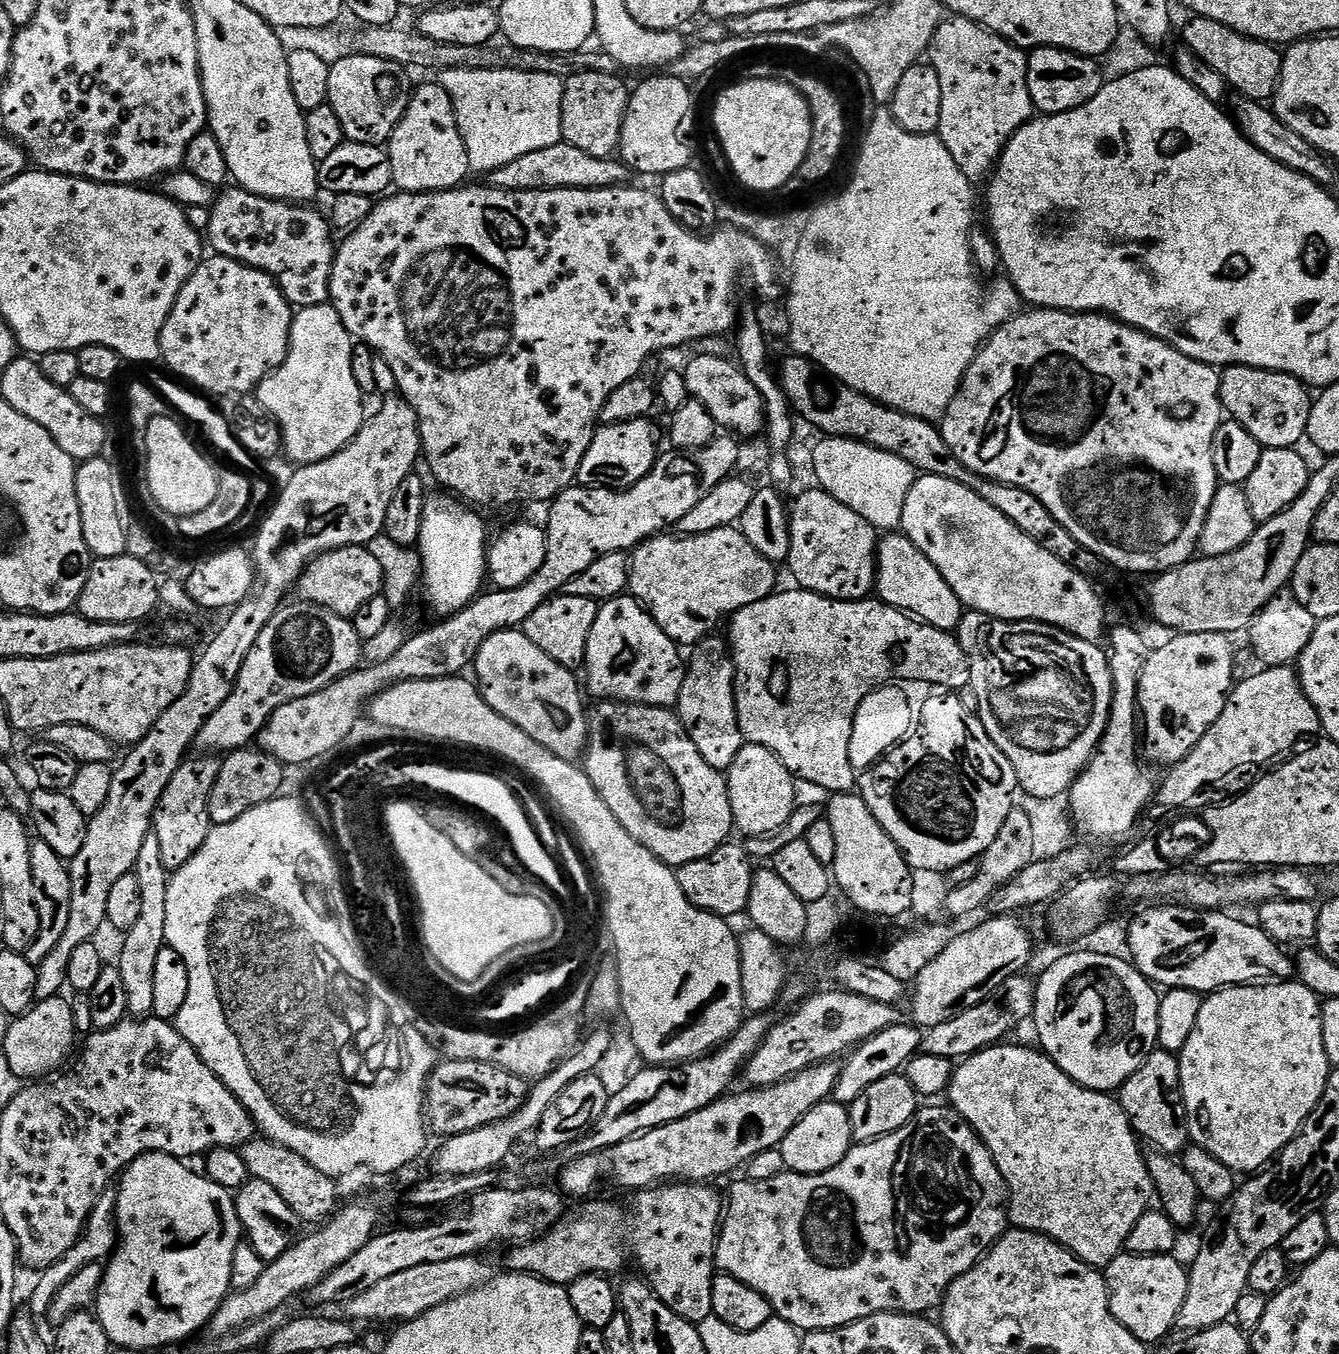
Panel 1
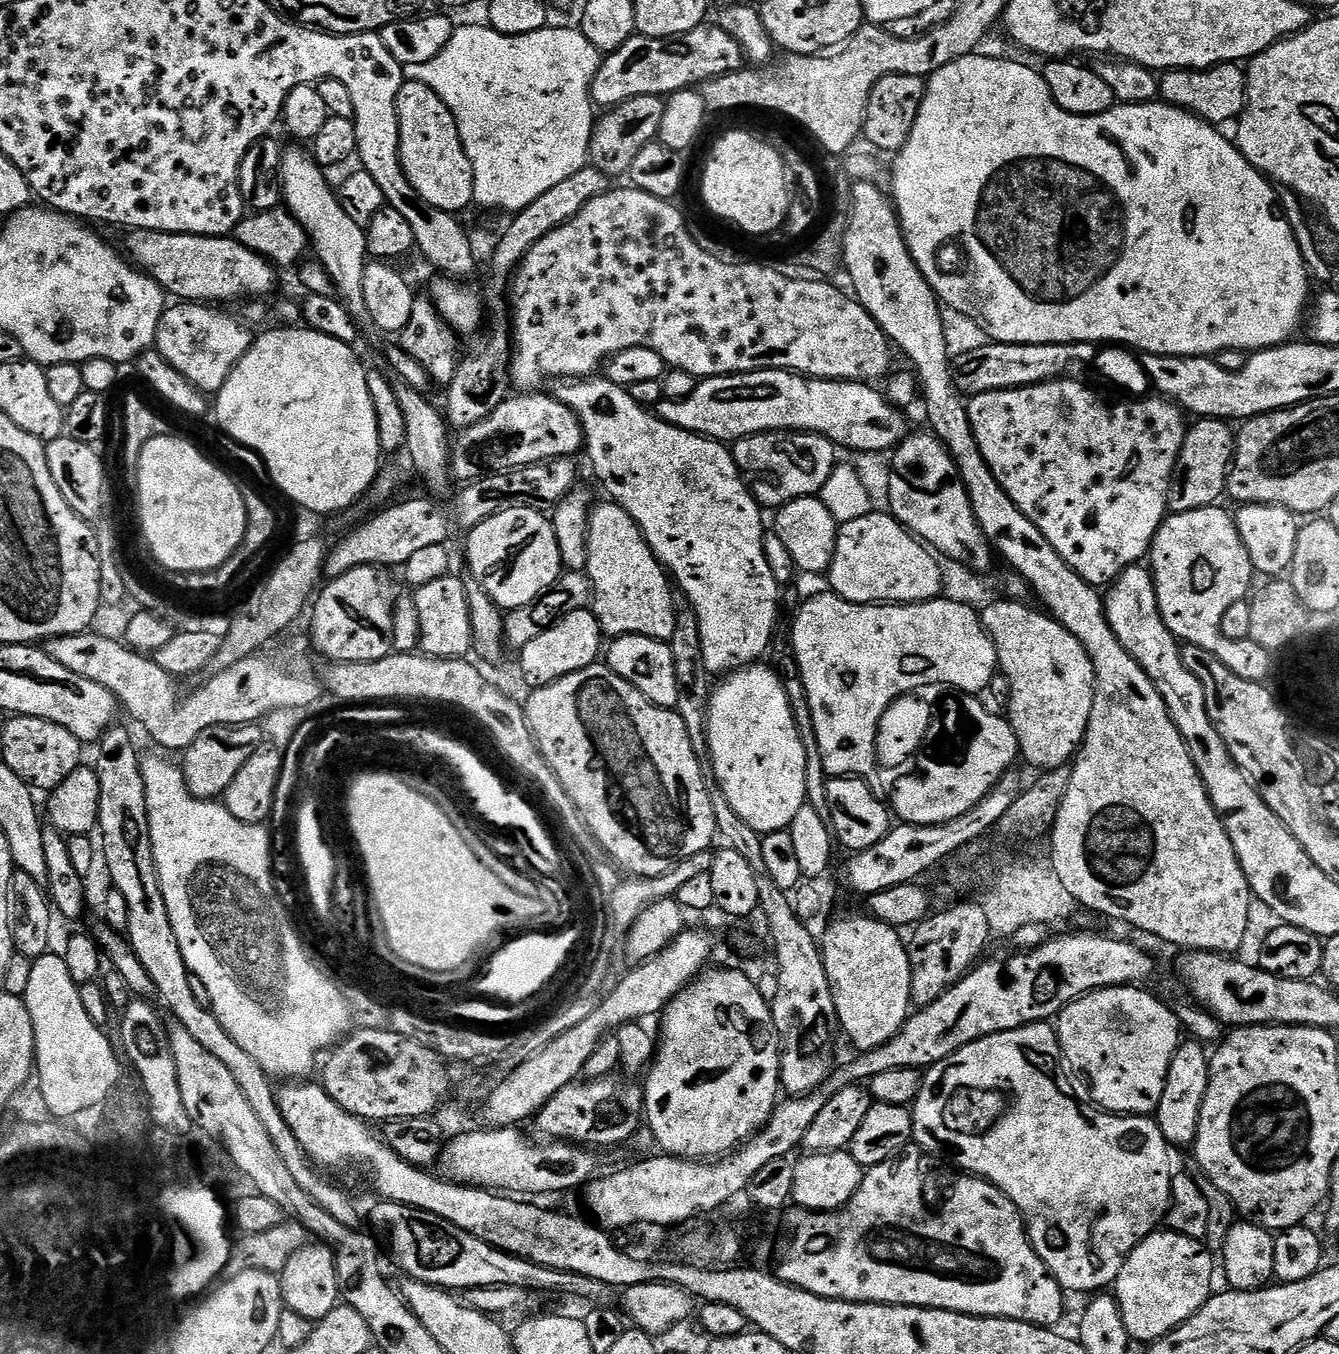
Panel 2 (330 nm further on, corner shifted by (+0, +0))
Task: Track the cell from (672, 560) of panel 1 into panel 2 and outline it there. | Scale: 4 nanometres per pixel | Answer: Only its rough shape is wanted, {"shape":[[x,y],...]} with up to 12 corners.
{"shape":[[588,517],[590,611],[605,637],[668,642],[674,588],[634,518]]}

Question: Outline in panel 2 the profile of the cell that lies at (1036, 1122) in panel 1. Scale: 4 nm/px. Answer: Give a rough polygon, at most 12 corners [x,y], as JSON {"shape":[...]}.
{"shape":[[1051,1023],[923,1073],[912,1140],[1001,1188],[1069,1293],[1172,1200],[1155,1119],[1076,1093]]}

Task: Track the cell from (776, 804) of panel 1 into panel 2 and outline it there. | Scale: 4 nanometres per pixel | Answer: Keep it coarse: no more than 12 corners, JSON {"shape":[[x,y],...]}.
{"shape":[[757,662],[711,689],[708,759],[738,818],[787,830],[807,801],[785,681]]}

